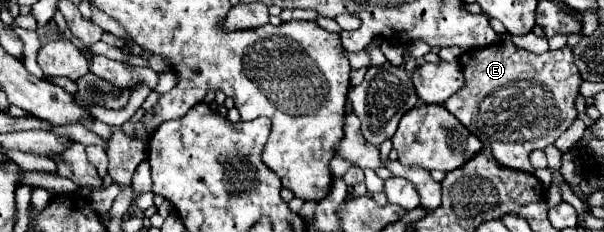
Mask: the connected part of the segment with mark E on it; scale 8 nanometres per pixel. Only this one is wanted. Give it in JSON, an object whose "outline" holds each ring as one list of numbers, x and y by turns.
{"outline":[[511,40,493,42,493,46,485,46,483,50,467,50,459,58,461,70,465,74,465,86,443,102,443,106,475,134,481,142,487,142,493,150,493,156,509,168,525,170,533,174,535,168,529,162,529,154,535,148,545,148,553,144,577,118,575,100,579,96,581,74,573,62,573,52,563,46,559,50,547,50,545,54,531,54,523,48,517,48]]}

